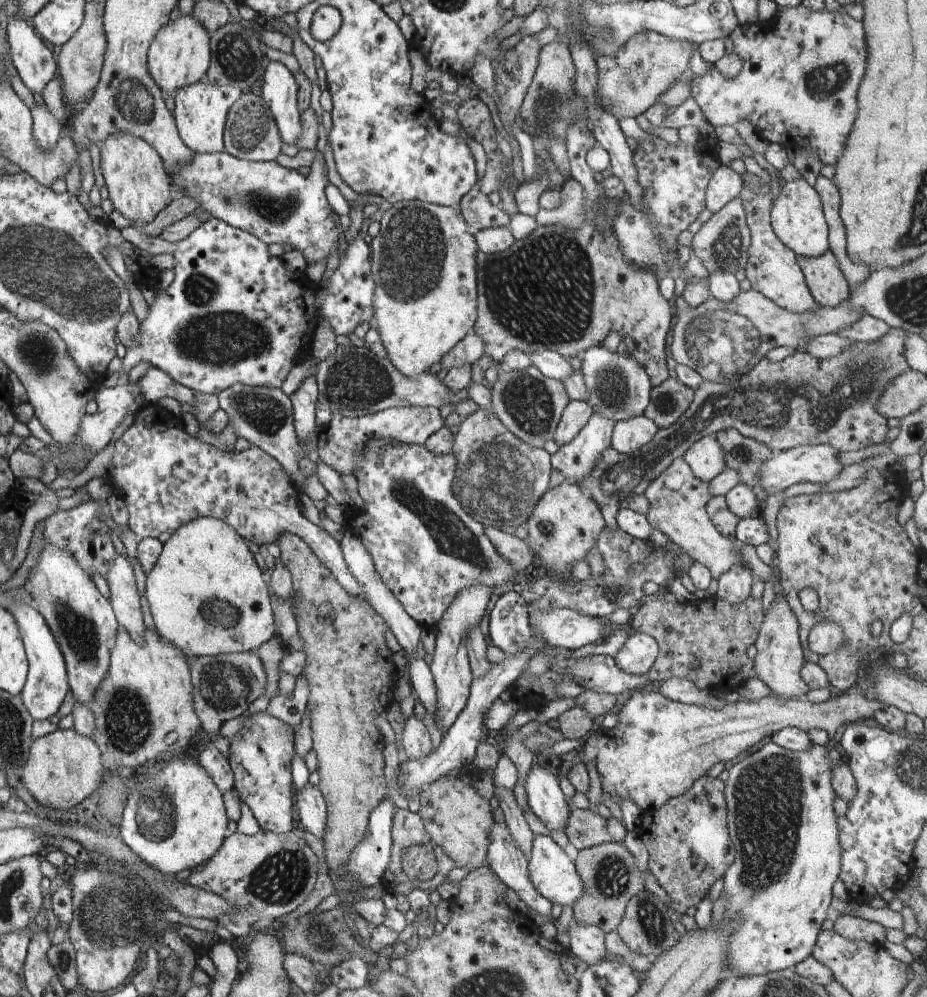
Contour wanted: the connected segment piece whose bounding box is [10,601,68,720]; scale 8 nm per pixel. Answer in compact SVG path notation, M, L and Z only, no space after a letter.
M15 601L10 611L15 615L16 622L19 624L29 662L29 671L21 696L34 720L46 720L60 710L68 692L64 655L50 627L46 624L46 620L33 604Z

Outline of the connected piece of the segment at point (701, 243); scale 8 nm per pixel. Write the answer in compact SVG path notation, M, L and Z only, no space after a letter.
M738 196L725 204L722 210L712 213L711 218L693 236L691 252L702 260L710 275L717 270L736 274L738 270L746 266L750 245L751 232L747 223L745 206Z

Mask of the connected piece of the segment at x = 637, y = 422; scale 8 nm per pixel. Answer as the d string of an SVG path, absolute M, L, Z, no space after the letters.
M644 414L618 421L613 428L611 446L620 454L630 455L648 444L659 430L659 426Z

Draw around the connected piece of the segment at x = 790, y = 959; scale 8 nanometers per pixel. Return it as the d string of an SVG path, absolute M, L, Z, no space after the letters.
M772 741L766 743L758 752L746 756L740 762L736 762L729 768L729 777L725 781L725 799L727 802L727 821L730 838L732 839L735 859L724 872L724 890L728 902L725 906L725 918L732 919L737 928L731 933L729 941L729 968L726 973L729 976L749 977L752 975L763 975L769 972L781 971L794 967L802 962L808 955L813 954L818 935L821 931L822 922L826 919L826 910L830 906L833 894L833 886L839 882L841 871L841 846L839 844L838 816L835 813L835 793L832 773L837 761L831 747L814 745L805 751L792 752L774 744Z

